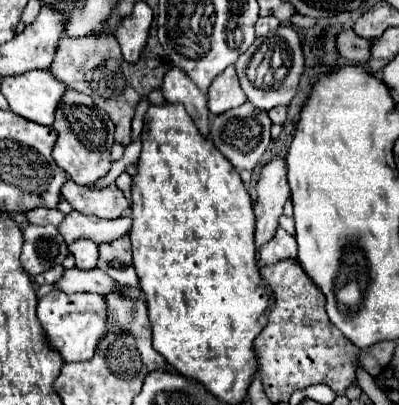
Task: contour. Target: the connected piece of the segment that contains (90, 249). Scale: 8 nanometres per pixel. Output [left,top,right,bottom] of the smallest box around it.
[68,238,98,270]

